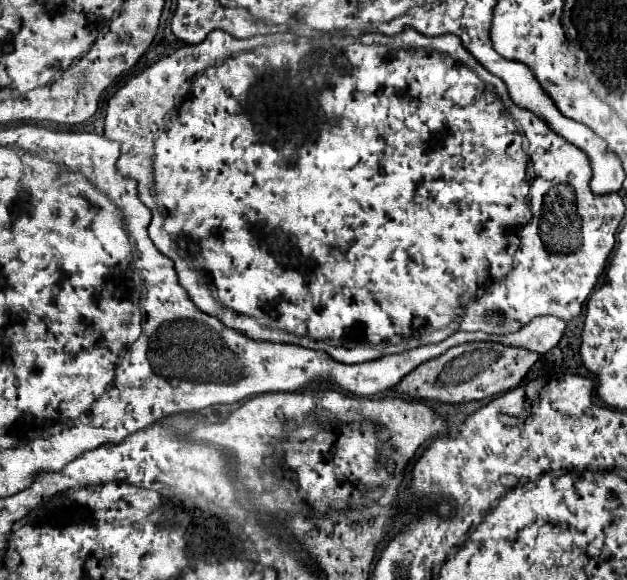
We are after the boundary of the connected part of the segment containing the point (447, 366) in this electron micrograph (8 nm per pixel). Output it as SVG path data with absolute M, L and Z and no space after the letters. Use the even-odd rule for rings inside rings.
M470 342L450 348L438 358L432 358L412 370L400 384L396 384L396 392L402 392L414 400L428 402L446 402L460 404L470 400L484 400L510 388L516 388L530 366L538 360L538 354L526 352L520 348L506 348L502 344L492 342Z

